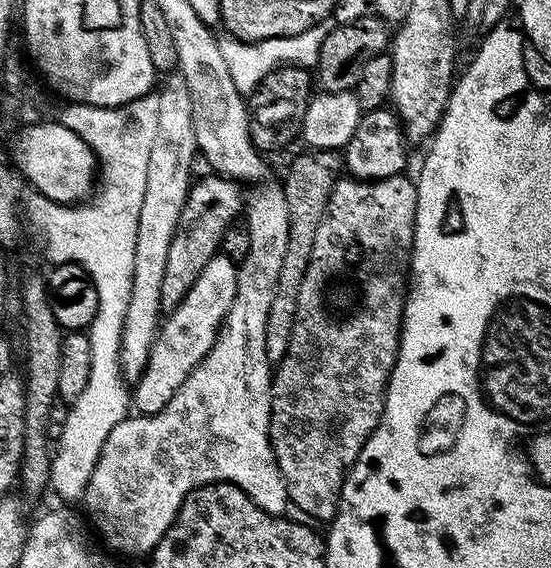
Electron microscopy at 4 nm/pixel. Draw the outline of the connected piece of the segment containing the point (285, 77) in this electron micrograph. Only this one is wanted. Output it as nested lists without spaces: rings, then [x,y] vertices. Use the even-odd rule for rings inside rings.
[[[282,65],[276,67],[252,93],[247,96],[249,108],[249,132],[251,141],[258,151],[268,153],[285,147],[294,138],[298,138],[301,122],[309,100],[315,91],[315,83],[306,68],[296,65]]]

